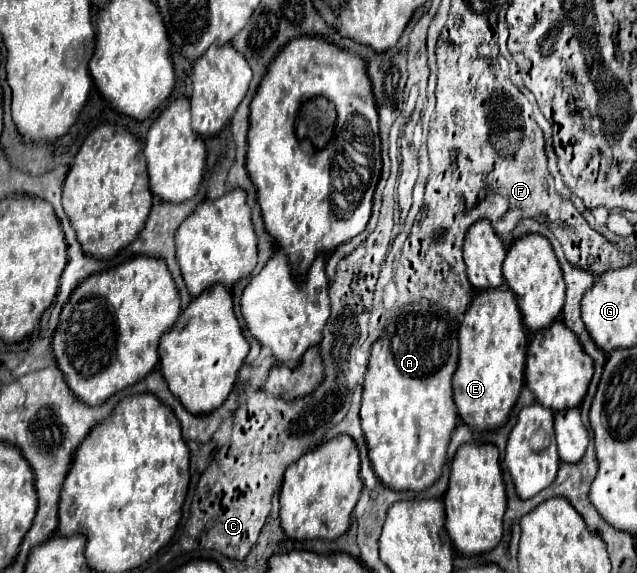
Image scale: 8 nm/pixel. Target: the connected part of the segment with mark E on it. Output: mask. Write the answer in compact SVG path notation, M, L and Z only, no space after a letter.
M508 288L478 292L464 314L458 340L460 360L452 382L458 414L472 430L496 430L506 424L524 386L528 340L516 296Z

